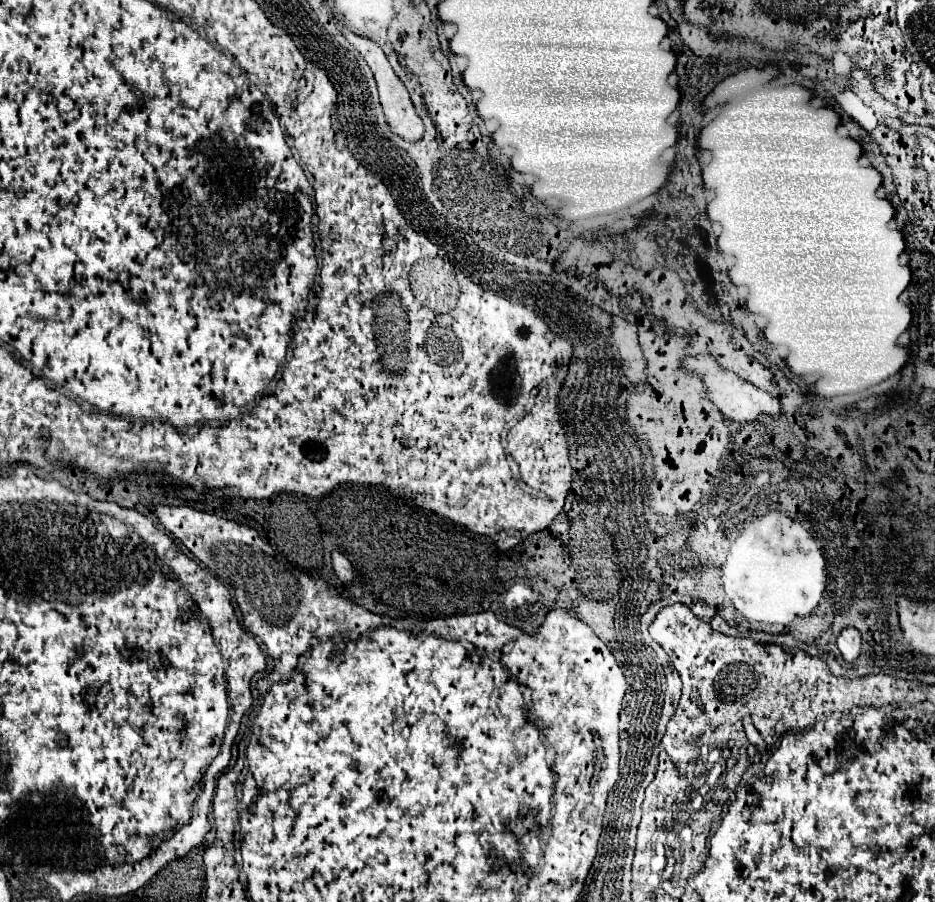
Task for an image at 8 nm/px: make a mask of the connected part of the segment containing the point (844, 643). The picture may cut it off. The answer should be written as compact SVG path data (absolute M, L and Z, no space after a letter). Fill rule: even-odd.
M847 626L837 636L837 646L847 664L853 664L861 652L861 634L853 626Z

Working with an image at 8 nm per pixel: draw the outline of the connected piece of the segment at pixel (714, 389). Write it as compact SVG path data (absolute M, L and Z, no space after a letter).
M699 354L699 356L687 356L683 360L683 368L687 372L693 372L697 374L703 384L705 384L705 394L707 398L733 422L755 422L761 414L771 414L773 418L779 416L781 412L781 406L779 406L779 400L773 398L767 390L761 390L757 388L755 384L739 378L735 372L731 370L725 370L721 366L717 366L715 358L711 354Z

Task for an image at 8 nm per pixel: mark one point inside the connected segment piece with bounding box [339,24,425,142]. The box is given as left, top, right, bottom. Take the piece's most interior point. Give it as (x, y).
(399, 112)

